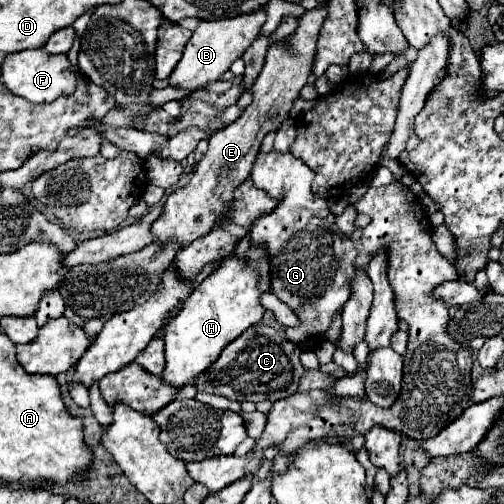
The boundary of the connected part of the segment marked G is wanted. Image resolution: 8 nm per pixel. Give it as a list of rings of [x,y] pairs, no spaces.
[[[260,152],[250,178],[270,198],[278,200],[272,212],[262,214],[254,222],[250,244],[262,246],[268,252],[270,288],[300,320],[298,326],[284,328],[286,340],[302,348],[312,348],[326,338],[334,314],[352,294],[352,280],[356,274],[354,260],[358,250],[352,240],[338,230],[336,218],[328,210],[326,200],[312,192],[310,184],[314,172],[302,160],[292,154]]]

